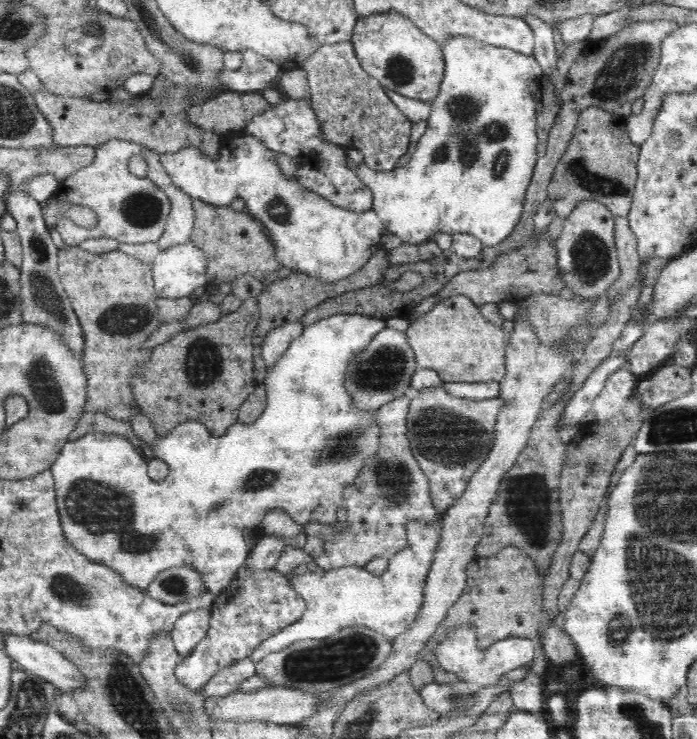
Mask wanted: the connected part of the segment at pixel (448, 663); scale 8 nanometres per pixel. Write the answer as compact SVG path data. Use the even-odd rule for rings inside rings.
M458 626L446 634L446 638L436 646L436 659L444 671L458 675L475 689L493 685L500 677L510 670L516 670L532 662L535 654L536 641L529 638L507 638L505 643L494 644L486 650L477 647L477 638L473 626Z

